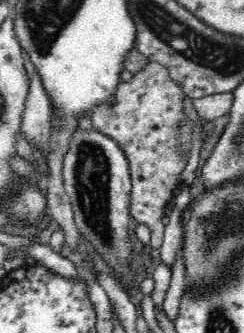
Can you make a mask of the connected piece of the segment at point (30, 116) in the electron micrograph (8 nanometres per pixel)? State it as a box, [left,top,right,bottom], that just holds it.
[20,73,51,149]

